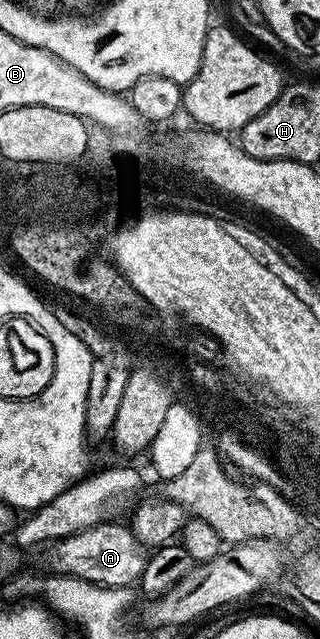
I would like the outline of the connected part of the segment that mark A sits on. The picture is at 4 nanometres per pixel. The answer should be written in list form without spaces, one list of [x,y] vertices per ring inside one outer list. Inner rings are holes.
[[[100,522],[94,528],[56,540],[46,549],[42,566],[48,573],[63,573],[105,588],[130,588],[142,577],[148,553],[126,523]]]

